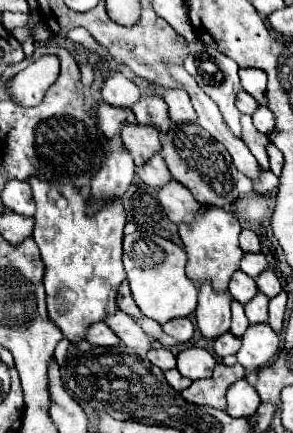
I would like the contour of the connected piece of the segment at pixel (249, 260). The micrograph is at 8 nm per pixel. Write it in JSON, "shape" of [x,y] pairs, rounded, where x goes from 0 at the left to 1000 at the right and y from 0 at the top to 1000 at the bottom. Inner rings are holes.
{"shape":[[[833,584],[819,621],[853,640],[881,640],[908,621],[908,594],[894,584]]]}

